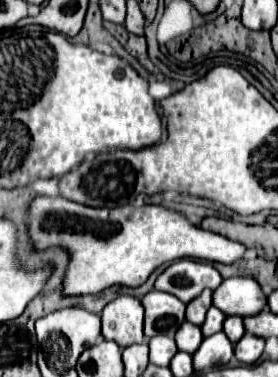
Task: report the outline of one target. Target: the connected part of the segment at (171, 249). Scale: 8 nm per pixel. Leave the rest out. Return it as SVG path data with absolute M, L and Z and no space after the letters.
M37 196L29 208L29 232L39 250L65 246L71 252L71 262L63 288L71 296L97 294L109 286L141 286L155 268L177 258L197 258L221 264L239 262L247 246L225 236L199 228L181 212L159 204L141 208L91 208L65 198Z

